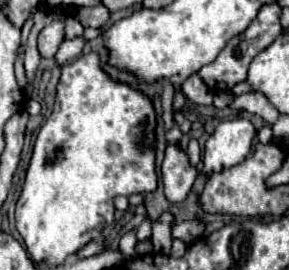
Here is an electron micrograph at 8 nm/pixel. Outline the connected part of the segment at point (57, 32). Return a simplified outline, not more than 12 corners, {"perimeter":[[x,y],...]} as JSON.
{"perimeter":[[64,20],[50,22],[38,34],[42,58],[54,58],[64,42]]}

